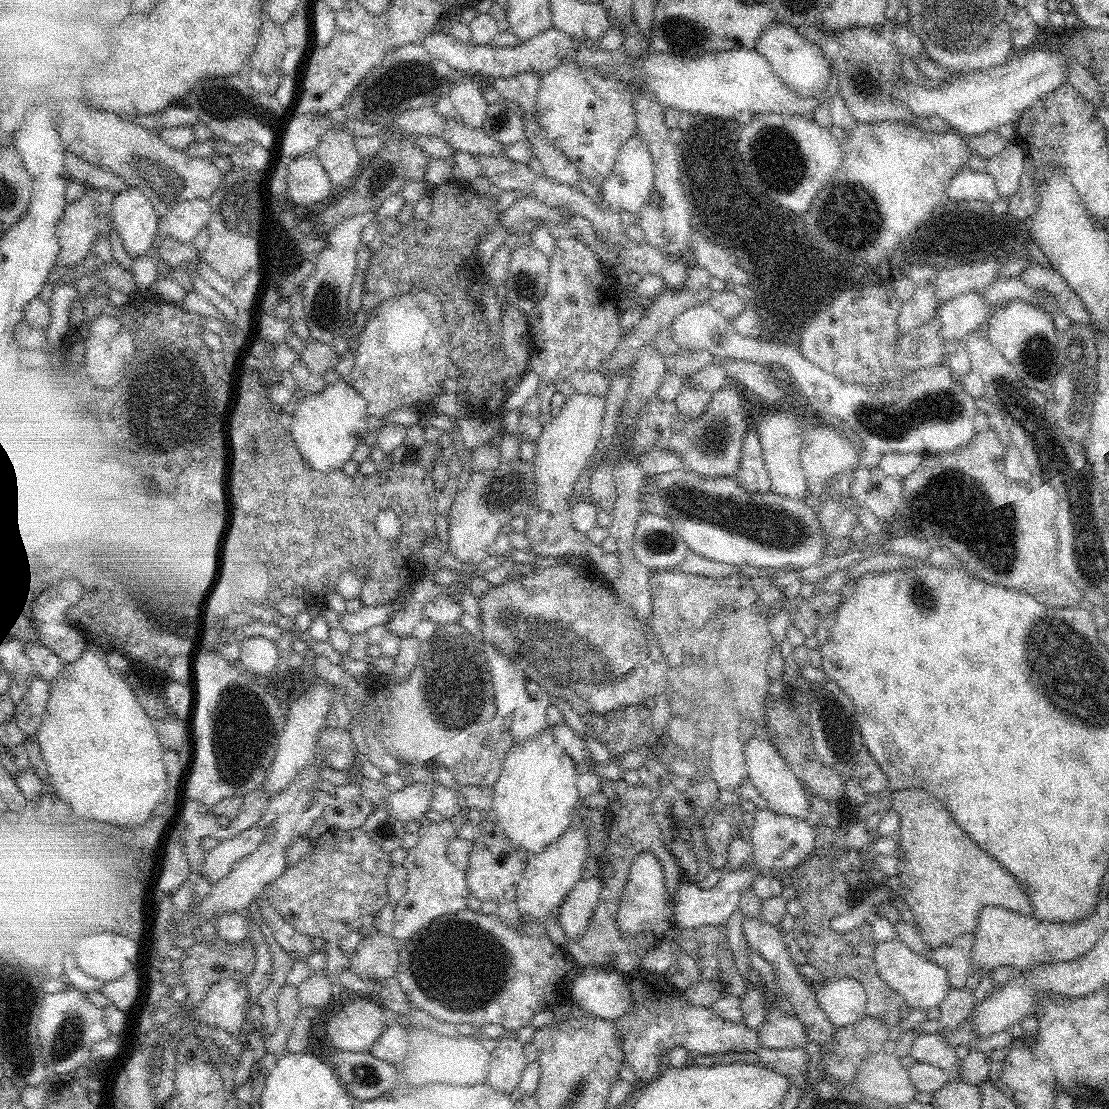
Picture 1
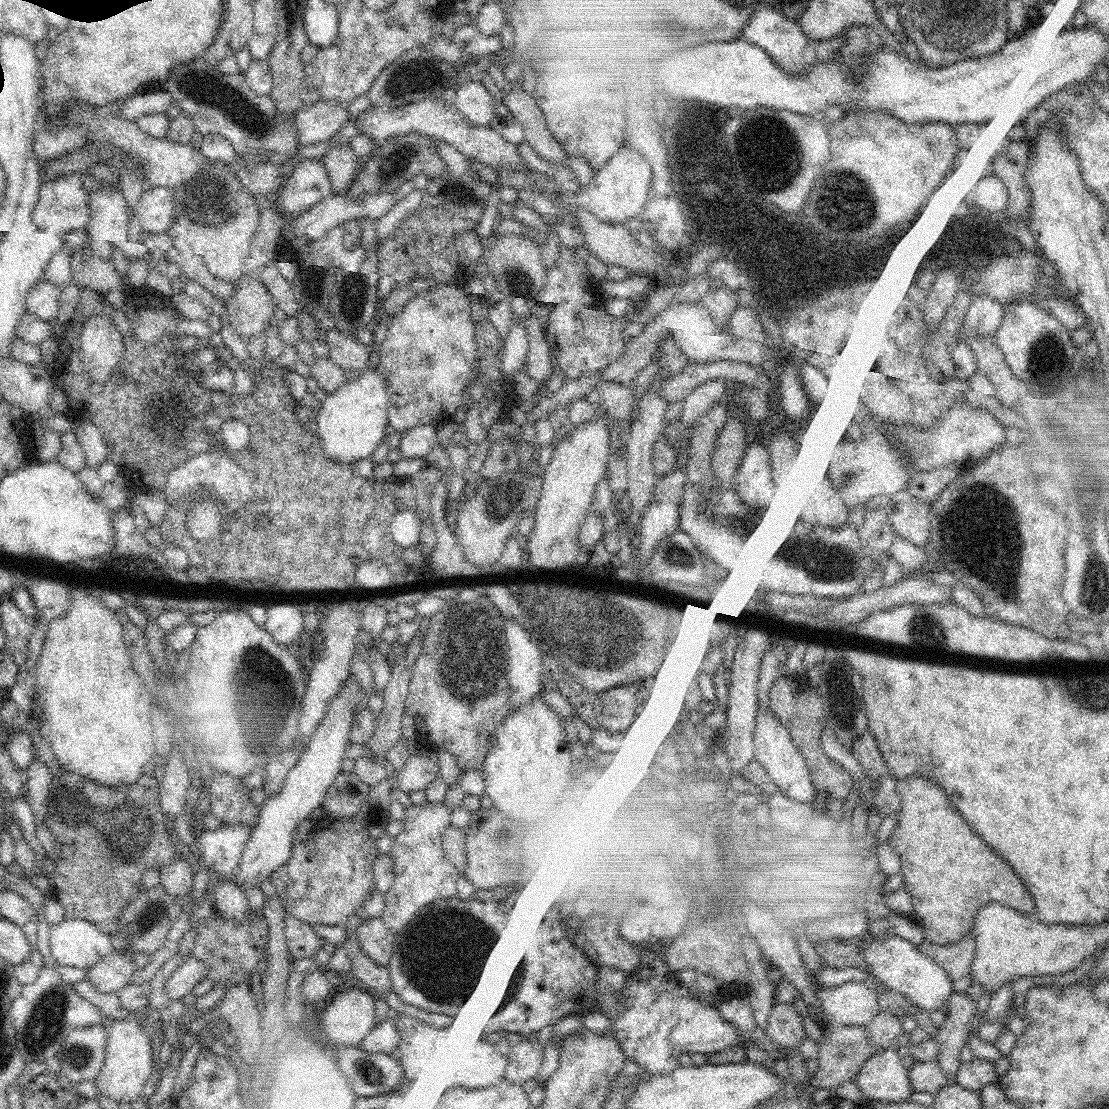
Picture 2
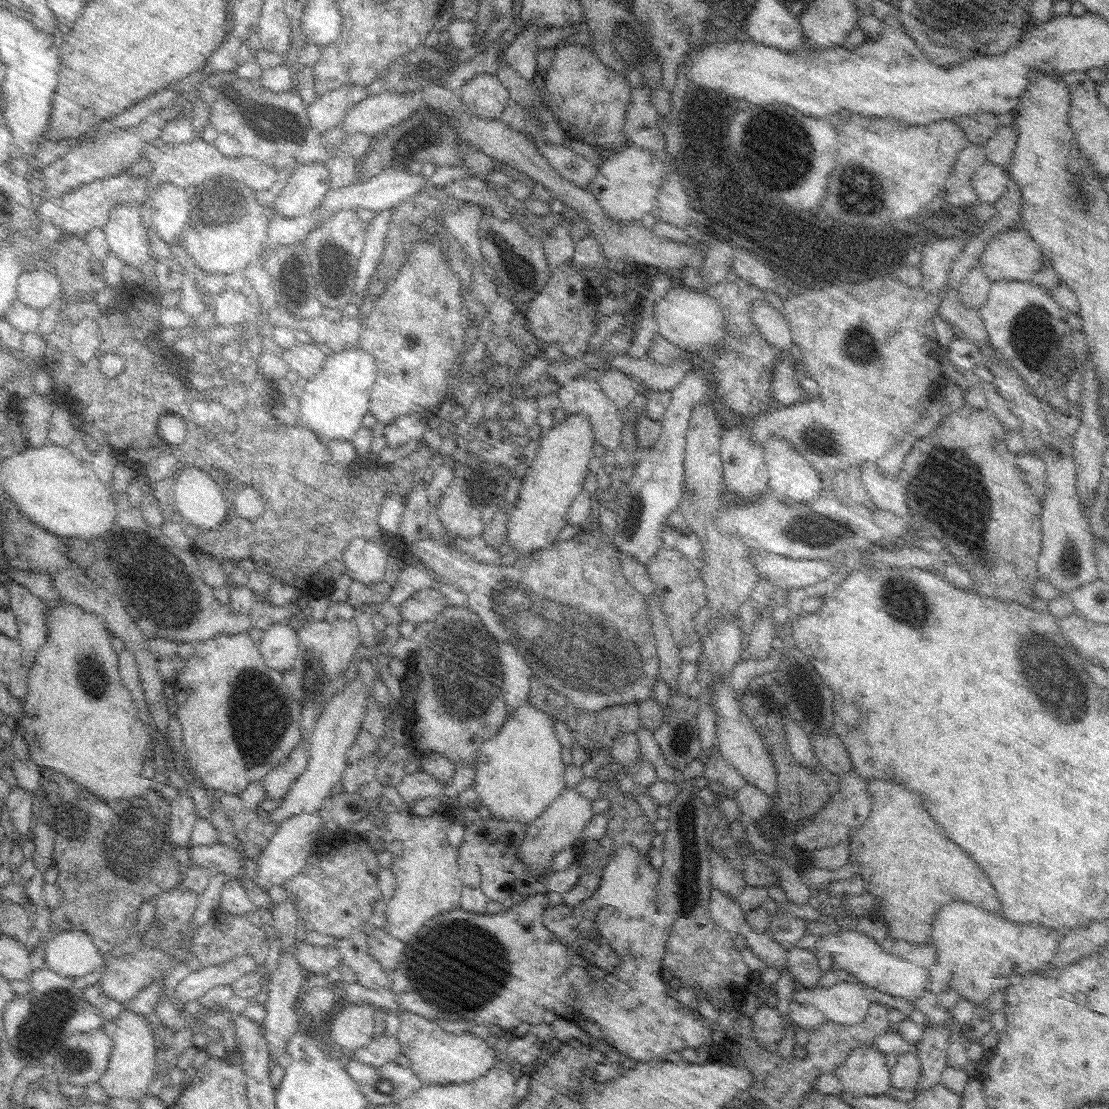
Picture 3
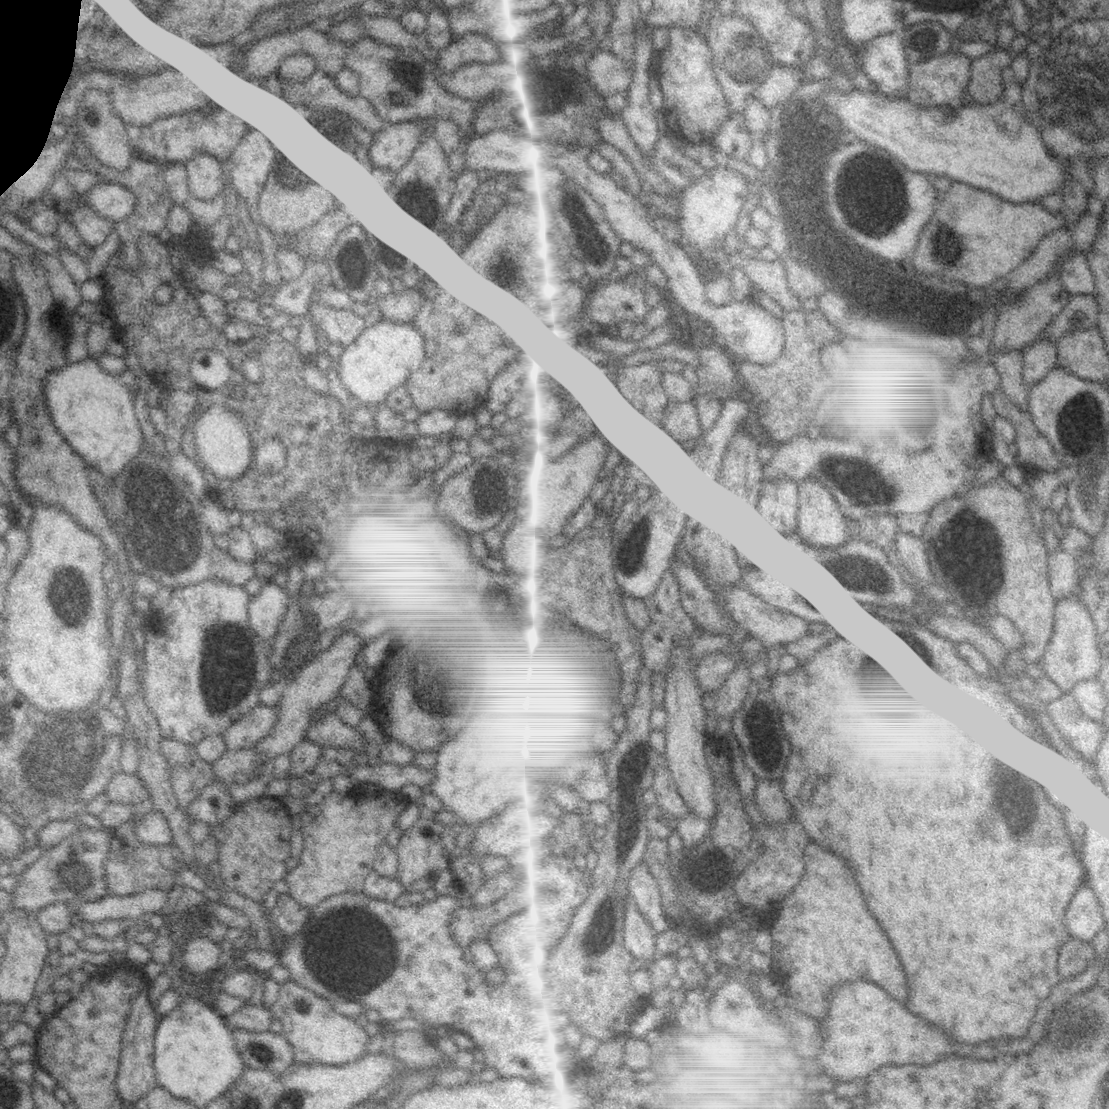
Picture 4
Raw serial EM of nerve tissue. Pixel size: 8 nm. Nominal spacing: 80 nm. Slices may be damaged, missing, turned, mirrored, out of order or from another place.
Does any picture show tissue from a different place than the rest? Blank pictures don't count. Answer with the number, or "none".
none

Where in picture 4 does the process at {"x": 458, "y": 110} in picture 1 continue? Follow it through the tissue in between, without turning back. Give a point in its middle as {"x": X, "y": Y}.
{"x": 606, "y": 75}

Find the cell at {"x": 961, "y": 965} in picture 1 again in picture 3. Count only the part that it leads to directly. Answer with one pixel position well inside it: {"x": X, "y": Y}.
{"x": 923, "y": 958}

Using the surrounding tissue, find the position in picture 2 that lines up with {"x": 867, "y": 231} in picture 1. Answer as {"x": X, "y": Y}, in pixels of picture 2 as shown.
{"x": 858, "y": 227}

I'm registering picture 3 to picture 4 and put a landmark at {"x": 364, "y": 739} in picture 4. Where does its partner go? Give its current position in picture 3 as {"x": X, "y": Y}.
{"x": 403, "y": 752}

